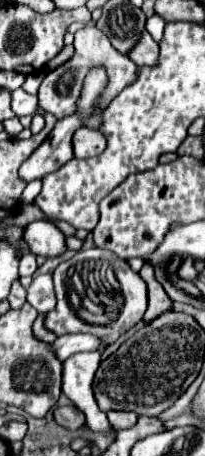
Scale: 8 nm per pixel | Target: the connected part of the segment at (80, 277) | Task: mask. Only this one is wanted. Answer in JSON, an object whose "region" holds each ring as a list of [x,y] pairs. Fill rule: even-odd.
{"region":[[[97,246],[89,250],[79,250],[73,258],[61,262],[53,272],[53,282],[55,282],[57,306],[55,310],[47,312],[45,328],[55,332],[57,336],[71,334],[71,332],[97,334],[103,338],[101,350],[105,350],[111,342],[115,342],[123,332],[133,328],[143,318],[147,308],[147,288],[141,276],[133,272],[125,260]],[[85,300],[103,312],[105,324],[89,324],[77,314],[79,306]]]}

